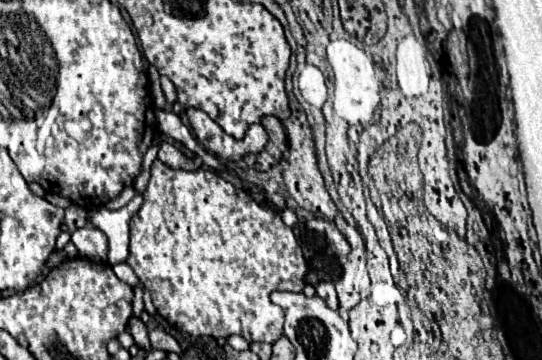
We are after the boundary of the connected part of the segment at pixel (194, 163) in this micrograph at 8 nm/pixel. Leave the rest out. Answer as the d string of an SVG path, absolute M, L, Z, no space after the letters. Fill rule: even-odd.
M162 142L162 144L160 144L158 160L164 162L166 166L174 168L174 170L178 170L178 168L180 168L180 170L198 170L198 168L202 166L202 160L200 160L200 158L196 158L196 156L188 158L188 156L182 154L182 150L178 150L176 146L168 142Z

